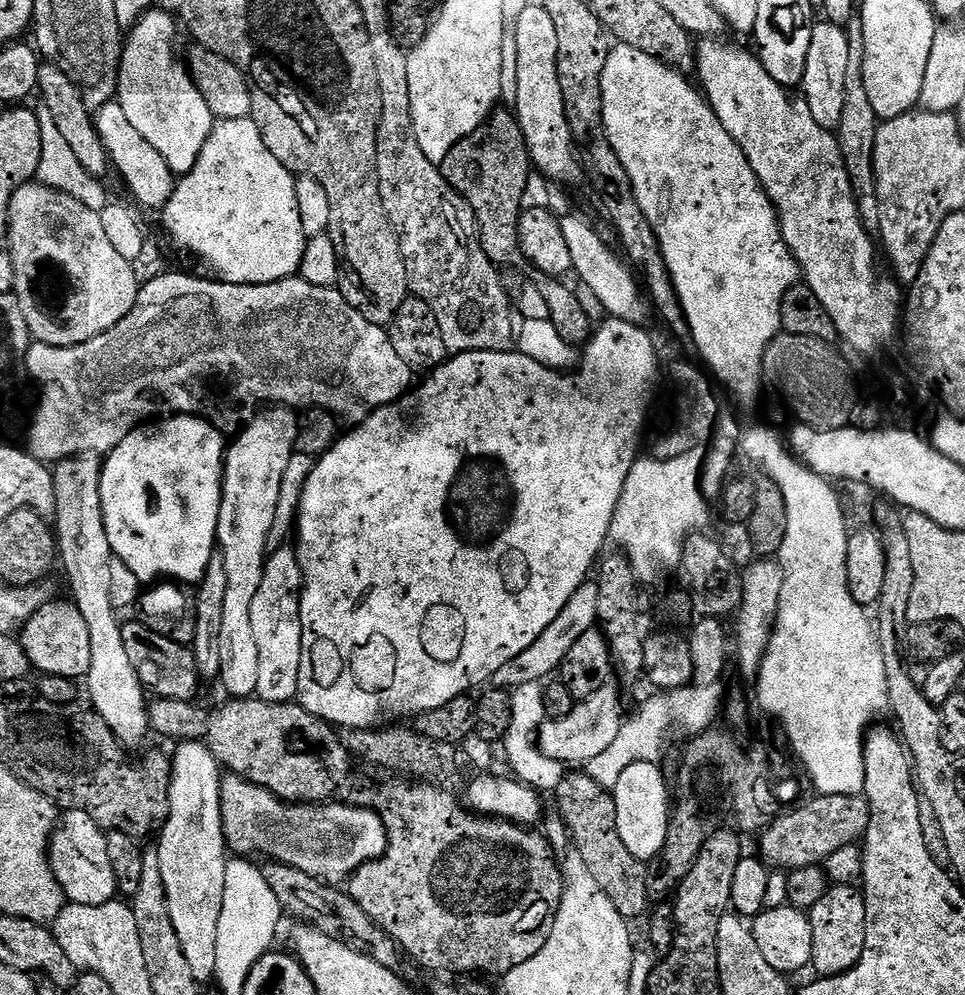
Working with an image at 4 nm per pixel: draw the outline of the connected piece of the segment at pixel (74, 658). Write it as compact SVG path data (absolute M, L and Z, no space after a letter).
M54 598L30 622L26 622L18 633L24 648L24 659L45 676L87 677L90 670L90 630L86 630L86 618L71 599Z

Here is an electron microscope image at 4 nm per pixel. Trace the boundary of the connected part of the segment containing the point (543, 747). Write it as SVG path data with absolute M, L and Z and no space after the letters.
M610 682L602 686L598 694L590 694L590 698L577 702L566 718L546 719L539 728L538 745L542 754L556 759L562 765L587 766L614 743L614 738L618 738L621 723L620 692L615 688L615 683Z

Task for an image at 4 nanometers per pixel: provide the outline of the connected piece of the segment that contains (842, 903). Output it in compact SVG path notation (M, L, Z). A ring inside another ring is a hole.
M832 884L826 894L822 894L822 899L818 901L818 906L814 906L808 913L810 922L810 934L814 938L812 947L811 971L816 971L817 977L841 976L846 970L850 970L862 958L862 946L866 946L866 902L864 893L859 887L851 884Z

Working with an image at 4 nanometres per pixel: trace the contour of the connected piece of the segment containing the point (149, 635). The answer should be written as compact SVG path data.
M139 623L123 625L122 642L126 645L126 654L145 689L153 697L162 700L191 701L198 685L196 659L191 647L174 642L169 636L148 627L147 623Z

